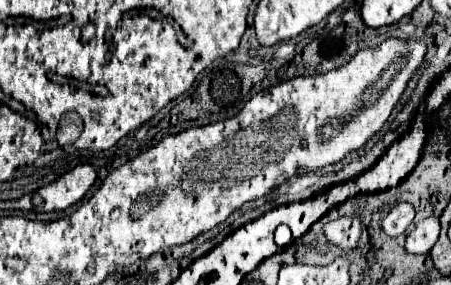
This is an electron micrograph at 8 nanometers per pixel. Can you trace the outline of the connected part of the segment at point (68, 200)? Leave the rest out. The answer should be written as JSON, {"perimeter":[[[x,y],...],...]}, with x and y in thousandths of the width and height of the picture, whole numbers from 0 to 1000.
{"perimeter":[[[173,575],[164,596],[146,604],[115,646],[84,667],[84,681],[98,695],[93,730],[98,744],[142,737],[155,716],[182,702],[182,688],[200,667],[200,653],[213,639],[213,589],[204,575]]]}

